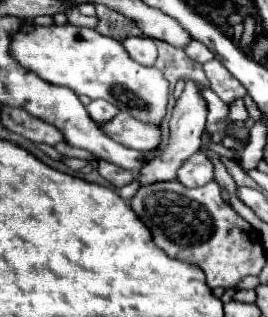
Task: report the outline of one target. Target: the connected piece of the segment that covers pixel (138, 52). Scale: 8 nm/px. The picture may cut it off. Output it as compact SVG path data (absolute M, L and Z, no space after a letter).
M147 36L127 38L127 40L123 40L123 46L129 52L129 56L143 66L153 66L155 60L157 60L157 46Z

